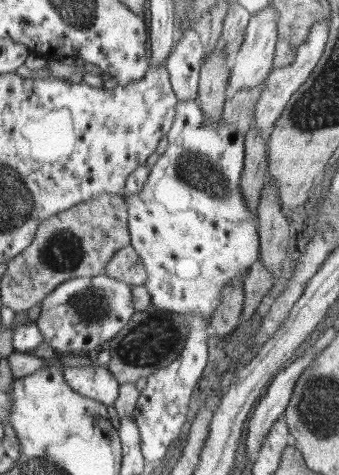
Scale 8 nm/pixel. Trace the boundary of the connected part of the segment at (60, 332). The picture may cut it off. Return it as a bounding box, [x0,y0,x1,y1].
[36,274,136,356]

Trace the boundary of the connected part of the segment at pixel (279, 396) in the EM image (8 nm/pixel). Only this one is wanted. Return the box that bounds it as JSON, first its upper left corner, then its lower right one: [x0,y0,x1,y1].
[246,356,313,458]

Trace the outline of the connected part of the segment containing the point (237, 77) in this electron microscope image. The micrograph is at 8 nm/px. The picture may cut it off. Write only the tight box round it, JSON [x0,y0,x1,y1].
[227,3,279,98]

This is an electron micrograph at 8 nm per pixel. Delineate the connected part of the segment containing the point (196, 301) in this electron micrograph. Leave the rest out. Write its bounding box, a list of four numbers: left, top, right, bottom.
[126,101,261,321]

